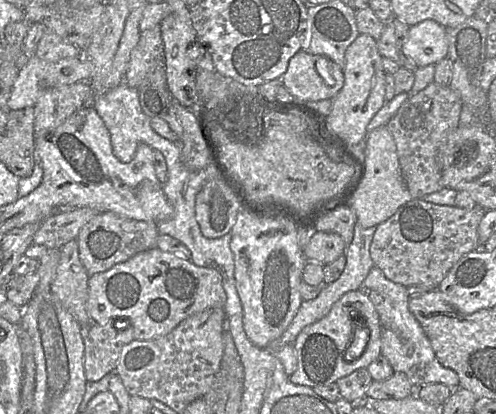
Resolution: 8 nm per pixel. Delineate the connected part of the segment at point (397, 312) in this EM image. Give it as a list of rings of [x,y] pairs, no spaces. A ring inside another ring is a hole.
[[[374,266],[361,284],[360,290],[370,298],[378,312],[382,329],[382,355],[395,372],[406,374],[415,390],[435,383],[452,389],[460,388],[457,373],[439,362],[421,324],[409,310],[407,287],[390,281],[381,269]]]

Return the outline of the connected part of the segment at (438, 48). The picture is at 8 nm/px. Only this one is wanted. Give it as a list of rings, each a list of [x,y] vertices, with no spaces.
[[[434,20],[411,26],[402,52],[418,68],[435,65],[448,56],[446,29]]]

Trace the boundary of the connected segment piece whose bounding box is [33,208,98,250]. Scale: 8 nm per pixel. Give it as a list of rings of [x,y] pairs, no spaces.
[[[90,208],[61,209],[42,221],[33,237],[33,244],[46,246],[49,250],[60,249],[67,242],[77,239],[81,228],[97,213]]]

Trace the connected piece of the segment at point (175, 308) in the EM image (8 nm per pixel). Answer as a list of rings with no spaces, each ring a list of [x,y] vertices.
[[[157,247],[140,252],[130,258],[129,260],[114,265],[112,268],[105,272],[97,273],[89,277],[88,283],[88,300],[87,300],[87,309],[89,316],[93,324],[106,324],[110,319],[117,318],[126,318],[130,321],[133,328],[134,338],[136,340],[147,341],[159,337],[163,337],[173,331],[182,321],[187,317],[202,312],[210,308],[224,308],[226,303],[226,294],[222,285],[222,276],[221,274],[212,268],[200,267],[195,265],[188,257],[183,257],[176,255],[171,252],[165,252]]]

